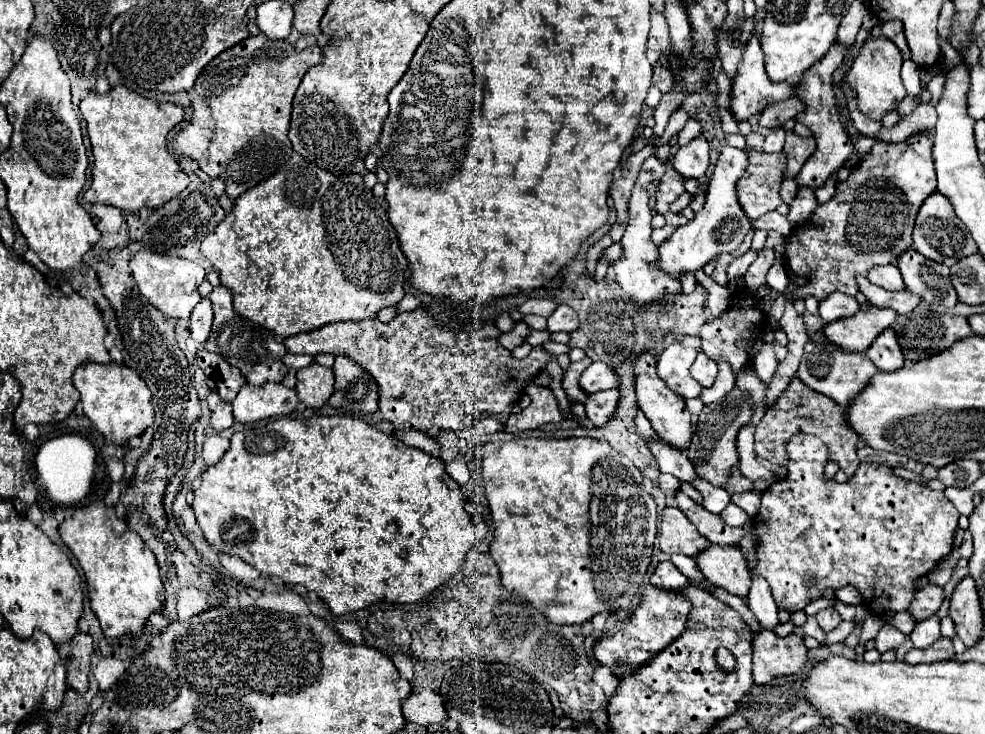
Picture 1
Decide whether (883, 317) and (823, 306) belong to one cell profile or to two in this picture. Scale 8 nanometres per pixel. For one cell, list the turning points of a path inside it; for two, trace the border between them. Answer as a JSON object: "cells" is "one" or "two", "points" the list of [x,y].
{"cells":"two","points":[[825,323],[831,323],[836,319],[848,318],[850,315],[856,314],[862,307]]}

